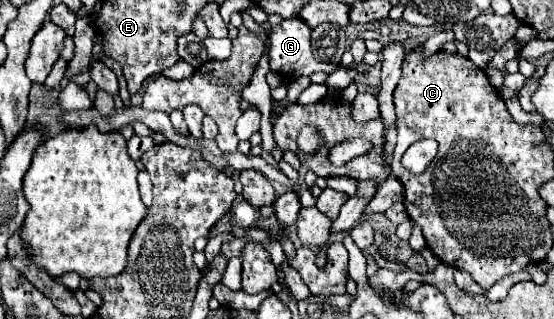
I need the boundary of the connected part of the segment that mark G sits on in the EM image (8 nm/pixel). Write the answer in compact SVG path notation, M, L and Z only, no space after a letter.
M297 17L285 19L269 33L269 67L285 79L315 72L333 73L337 65L319 63L311 55L311 29Z

